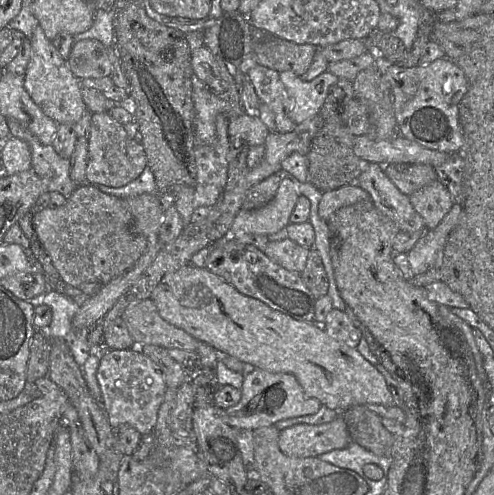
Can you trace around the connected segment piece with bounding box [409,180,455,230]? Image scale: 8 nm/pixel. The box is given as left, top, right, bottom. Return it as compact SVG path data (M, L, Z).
M439 180L420 188L409 197L415 211L423 218L426 230L434 229L455 204L450 192Z

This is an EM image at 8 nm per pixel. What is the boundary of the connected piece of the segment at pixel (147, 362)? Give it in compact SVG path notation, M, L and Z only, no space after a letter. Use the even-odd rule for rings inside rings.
M132 348L109 350L100 358L97 381L103 409L113 429L128 424L141 435L153 432L167 387L162 373L150 358Z

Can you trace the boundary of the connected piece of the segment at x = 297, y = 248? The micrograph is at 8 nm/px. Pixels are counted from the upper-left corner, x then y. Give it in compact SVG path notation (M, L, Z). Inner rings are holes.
M286 238L280 241L269 241L264 253L283 268L300 274L305 268L309 250Z

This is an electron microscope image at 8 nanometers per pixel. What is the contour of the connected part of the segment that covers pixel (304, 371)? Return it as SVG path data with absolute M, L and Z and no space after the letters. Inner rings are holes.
M190 263L165 274L154 288L150 299L161 318L186 331L199 342L206 343L215 350L233 356L243 363L251 364L255 368L272 373L292 374L309 397L317 399L321 405L333 410L337 415L342 416L344 411L354 406L392 405L389 392L384 389L376 373L356 347L349 347L331 337L321 324L296 320L255 298L240 293L233 285L205 267L197 267Z

